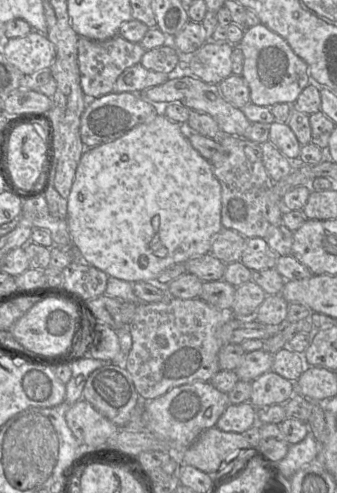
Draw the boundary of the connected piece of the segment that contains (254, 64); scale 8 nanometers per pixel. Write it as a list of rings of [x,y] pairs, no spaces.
[[[262,23],[246,28],[238,46],[244,56],[242,76],[250,90],[250,102],[255,105],[268,107],[278,103],[292,105],[311,82],[307,64],[284,38]]]

